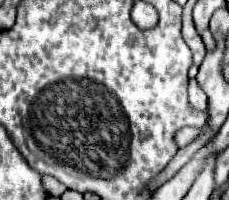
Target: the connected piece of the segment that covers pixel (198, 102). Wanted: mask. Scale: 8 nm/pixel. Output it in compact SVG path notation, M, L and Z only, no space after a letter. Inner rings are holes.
M192 78L190 84L188 84L188 100L190 100L190 106L196 108L196 110L206 110L206 94L198 88L196 80Z

